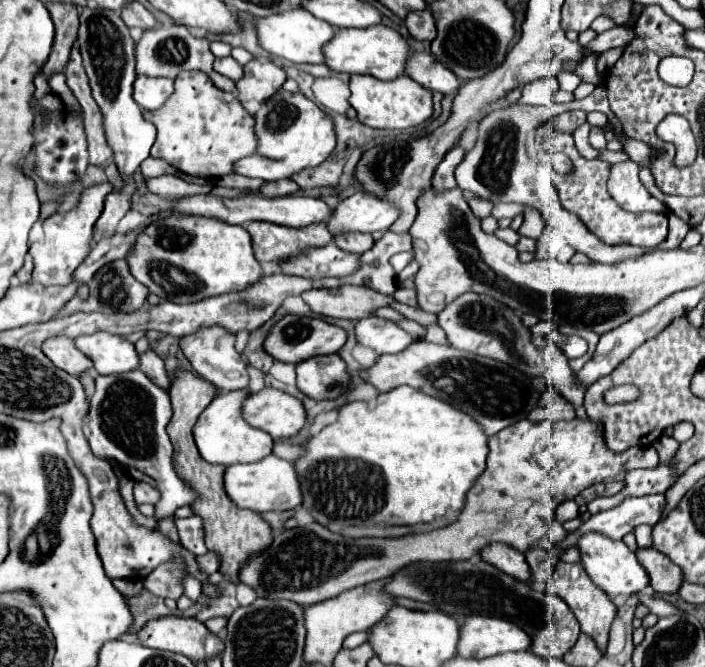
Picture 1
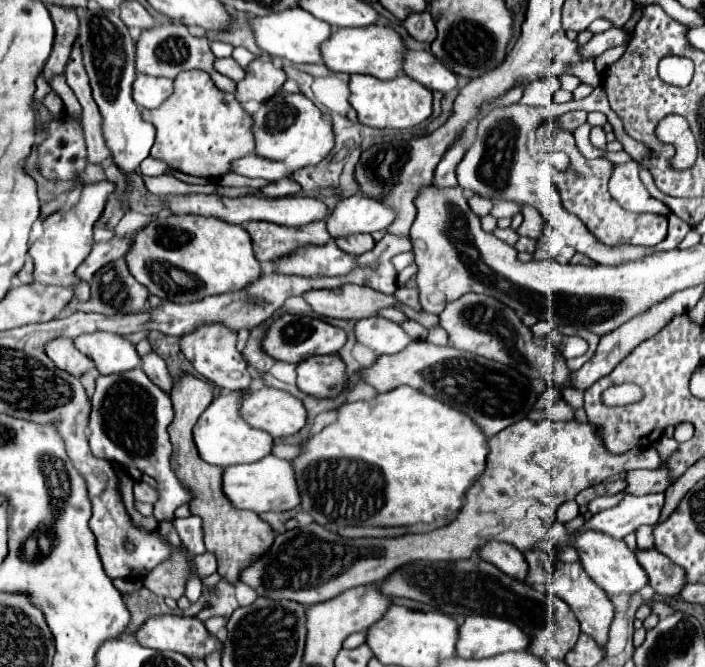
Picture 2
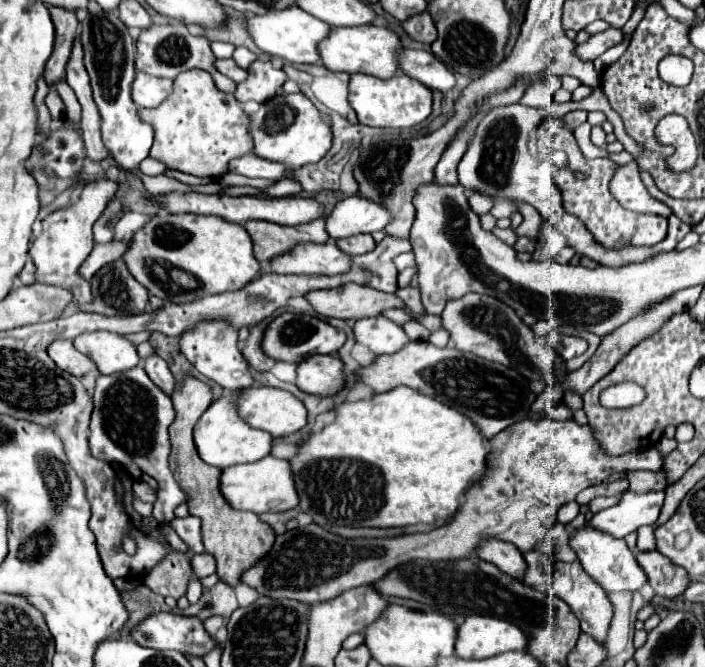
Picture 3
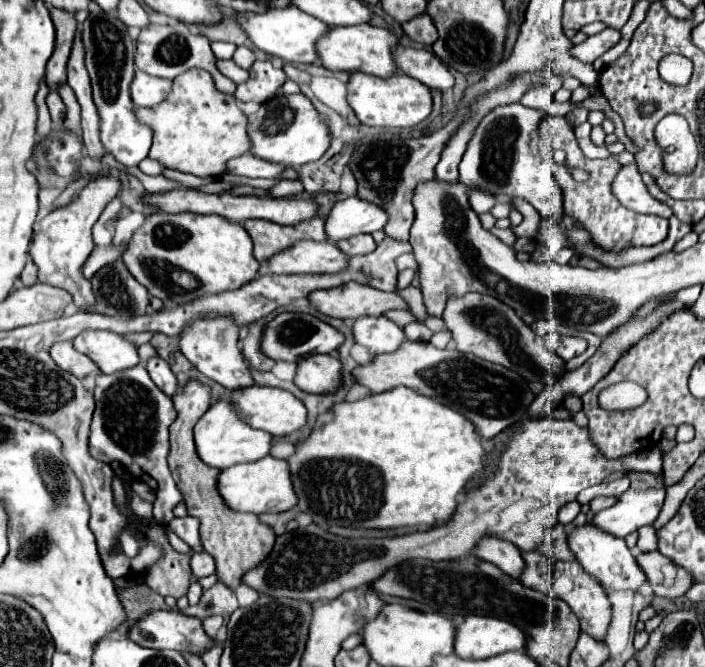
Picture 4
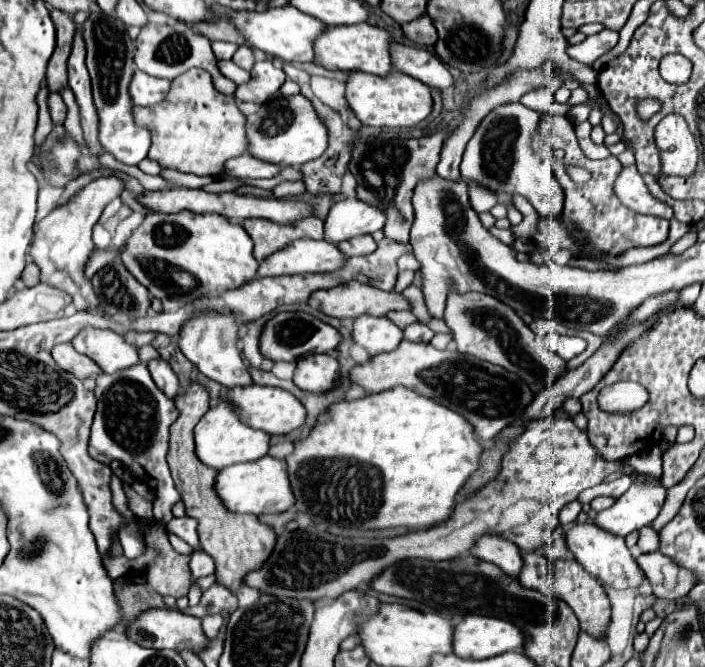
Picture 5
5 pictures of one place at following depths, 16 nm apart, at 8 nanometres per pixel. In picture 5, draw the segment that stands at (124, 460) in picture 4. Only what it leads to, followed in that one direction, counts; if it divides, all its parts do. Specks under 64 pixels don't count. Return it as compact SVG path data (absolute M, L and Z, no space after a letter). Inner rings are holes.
M136 364L132 368L120 370L116 374L100 374L96 378L96 414L92 422L90 434L90 456L104 464L114 460L122 462L124 466L132 466L134 462L154 480L158 480L156 500L154 500L154 518L156 522L168 524L174 514L172 506L182 500L176 484L172 480L166 454L168 454L168 428L176 420L176 406L164 392L148 376L144 364Z

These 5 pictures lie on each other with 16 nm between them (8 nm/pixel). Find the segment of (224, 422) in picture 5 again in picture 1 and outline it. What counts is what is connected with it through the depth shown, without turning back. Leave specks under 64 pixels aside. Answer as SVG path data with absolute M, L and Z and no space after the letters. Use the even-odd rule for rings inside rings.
M248 388L222 392L200 414L200 418L194 426L194 440L196 440L198 450L204 460L208 460L212 464L232 466L238 462L256 462L256 460L262 460L264 456L272 454L274 440L270 436L266 436L262 430L246 424L246 420L242 418L242 406L248 396L250 396Z

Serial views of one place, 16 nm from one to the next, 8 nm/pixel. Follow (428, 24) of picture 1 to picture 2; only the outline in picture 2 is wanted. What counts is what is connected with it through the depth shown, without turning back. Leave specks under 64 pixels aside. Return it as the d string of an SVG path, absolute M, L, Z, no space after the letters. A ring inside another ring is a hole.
M428 10L410 14L410 16L404 20L404 26L406 26L408 34L410 34L414 40L420 40L420 42L432 42L432 40L436 38L434 18L432 18L432 14L430 14Z

